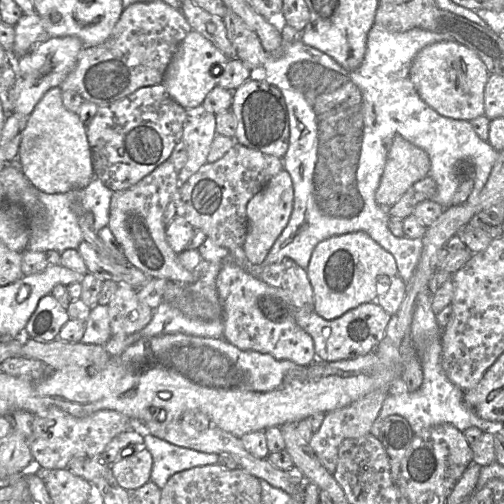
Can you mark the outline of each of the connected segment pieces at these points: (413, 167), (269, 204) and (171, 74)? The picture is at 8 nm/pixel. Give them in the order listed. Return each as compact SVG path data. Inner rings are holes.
M396 136L388 152L376 202L389 209L416 182L428 176L431 163L427 153L400 136Z
M283 169L248 202L246 208L248 231L242 249L251 264L259 265L265 260L276 239L286 227L293 209L293 197L291 177Z
M191 30L182 40L168 65L162 85L170 97L185 109L203 105L208 93L217 86L220 76L214 76L212 68L219 65L225 69L229 58L216 48L209 40L195 30Z

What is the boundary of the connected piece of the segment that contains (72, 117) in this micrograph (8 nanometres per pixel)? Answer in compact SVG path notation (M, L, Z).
M60 87L49 89L36 104L22 134L18 160L22 172L38 190L66 193L87 187L95 178L86 127L78 113L64 107Z

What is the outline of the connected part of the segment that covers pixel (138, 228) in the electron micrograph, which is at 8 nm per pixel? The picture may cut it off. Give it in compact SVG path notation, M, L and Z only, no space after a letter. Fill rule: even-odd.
M167 159L132 187L113 193L108 227L129 264L150 279L167 279L183 285L192 285L197 280L198 273L189 271L180 264L178 254L167 242L167 226L163 220L165 209L170 201L174 200L178 186L178 172L172 161Z

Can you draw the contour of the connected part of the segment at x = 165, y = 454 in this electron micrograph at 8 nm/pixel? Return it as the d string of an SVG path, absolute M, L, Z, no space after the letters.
M152 434L144 436L144 446L153 460L150 480L160 489L175 473L197 466L213 465L218 460L218 454L180 447Z

